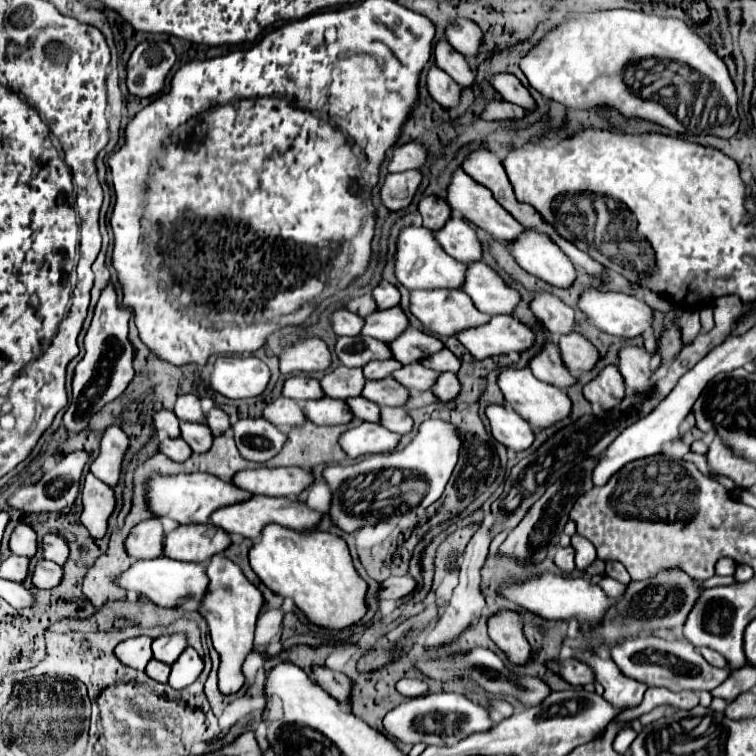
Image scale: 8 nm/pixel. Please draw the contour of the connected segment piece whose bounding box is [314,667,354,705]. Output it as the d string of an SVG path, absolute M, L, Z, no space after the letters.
M316 667L314 669L314 675L316 675L318 685L328 695L332 695L340 703L346 703L346 705L350 703L350 695L352 695L352 687L354 687L354 681L350 677L340 675L340 673L334 673L330 669L322 669L322 667Z

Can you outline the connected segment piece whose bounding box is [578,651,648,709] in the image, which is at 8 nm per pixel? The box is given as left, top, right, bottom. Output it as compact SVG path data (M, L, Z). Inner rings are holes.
M588 651L578 653L578 657L584 659L594 669L596 681L604 687L604 699L614 709L632 709L642 703L642 695L648 687L620 673L620 669L610 657L588 653Z

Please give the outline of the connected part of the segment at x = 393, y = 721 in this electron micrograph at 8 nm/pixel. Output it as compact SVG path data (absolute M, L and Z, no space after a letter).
M440 691L440 693L426 693L424 697L400 703L384 717L384 727L390 735L394 735L400 741L416 741L416 743L424 741L426 745L446 747L462 741L472 733L488 731L490 727L494 727L494 721L488 709L484 709L478 703L472 703L466 695Z

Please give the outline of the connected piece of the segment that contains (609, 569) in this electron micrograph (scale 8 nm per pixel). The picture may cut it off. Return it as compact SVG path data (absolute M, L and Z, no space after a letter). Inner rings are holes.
M608 561L608 563L606 563L606 573L608 573L610 577L614 577L616 581L620 581L620 583L630 583L630 575L628 575L628 571L624 569L624 565L618 565L618 563Z

